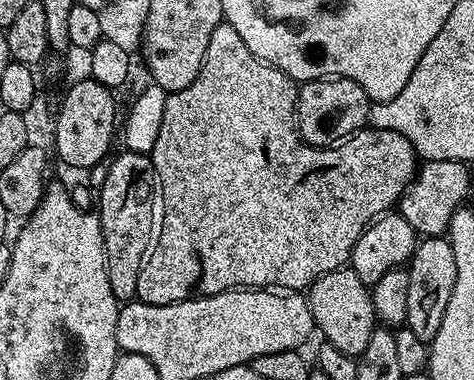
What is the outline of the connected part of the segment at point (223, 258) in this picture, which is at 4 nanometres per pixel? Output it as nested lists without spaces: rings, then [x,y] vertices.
[[[221,23],[214,27],[214,35],[210,35],[210,47],[206,47],[206,55],[194,83],[190,83],[190,87],[182,87],[182,91],[168,94],[166,112],[162,115],[162,127],[158,130],[158,143],[154,143],[150,154],[156,172],[158,201],[162,212],[158,217],[158,232],[155,234],[154,244],[149,248],[142,271],[138,275],[136,297],[139,300],[151,305],[169,305],[175,301],[187,301],[195,293],[211,295],[224,293],[227,289],[245,287],[271,287],[276,291],[307,290],[322,275],[351,262],[354,243],[358,243],[362,231],[371,221],[389,212],[408,190],[408,186],[416,180],[416,152],[407,139],[398,135],[398,131],[365,127],[338,145],[317,147],[306,144],[296,127],[297,92],[297,82],[287,77],[278,67],[259,61],[254,51],[250,51],[250,47],[242,43],[242,35],[238,35],[232,25]]]

